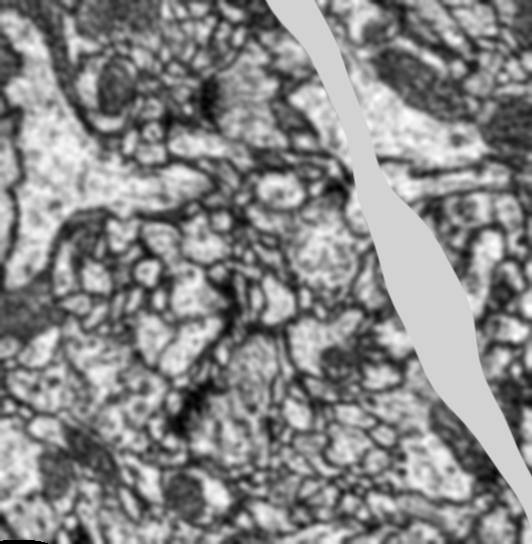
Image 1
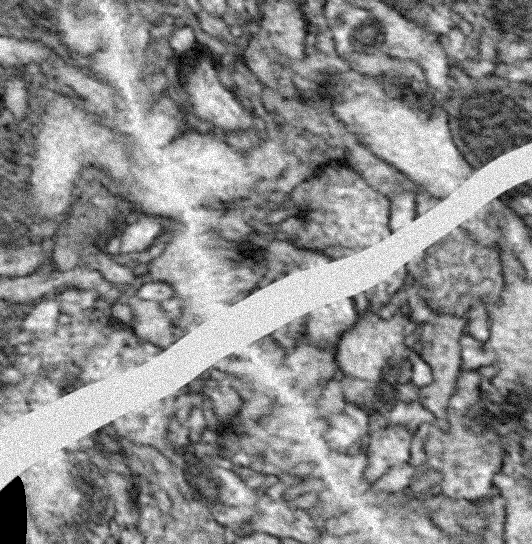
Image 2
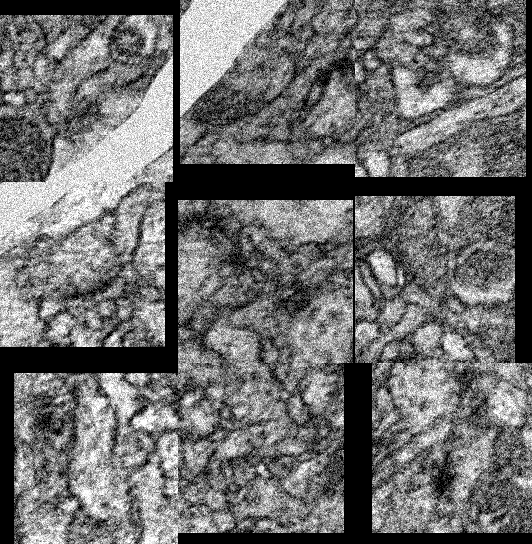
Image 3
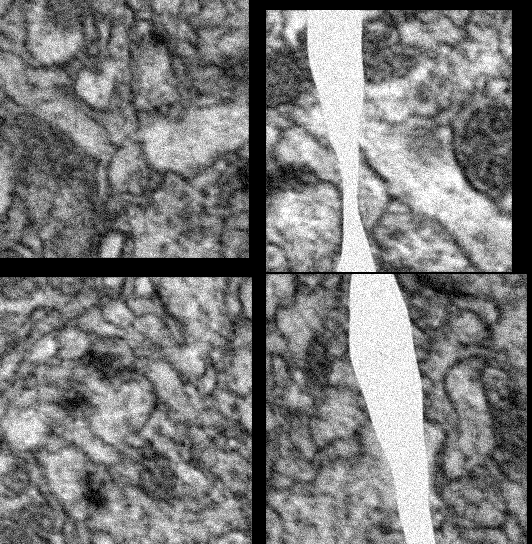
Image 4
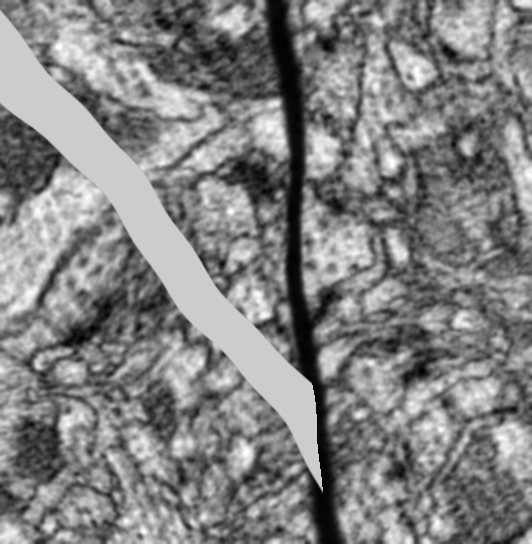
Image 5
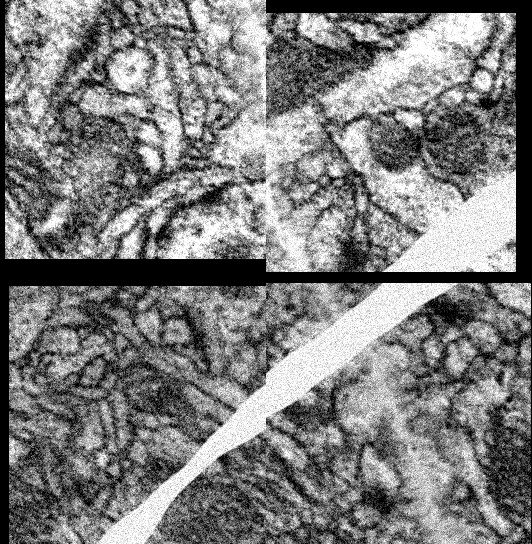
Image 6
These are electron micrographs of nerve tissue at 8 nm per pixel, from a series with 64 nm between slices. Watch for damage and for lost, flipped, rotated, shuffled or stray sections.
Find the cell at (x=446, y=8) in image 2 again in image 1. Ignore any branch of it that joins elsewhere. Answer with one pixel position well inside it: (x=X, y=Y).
(x=480, y=20)

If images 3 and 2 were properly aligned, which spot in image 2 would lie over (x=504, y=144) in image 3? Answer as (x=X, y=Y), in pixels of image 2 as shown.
(x=30, y=122)

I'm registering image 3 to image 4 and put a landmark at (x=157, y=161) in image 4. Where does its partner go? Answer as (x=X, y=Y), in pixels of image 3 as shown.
(x=328, y=230)

